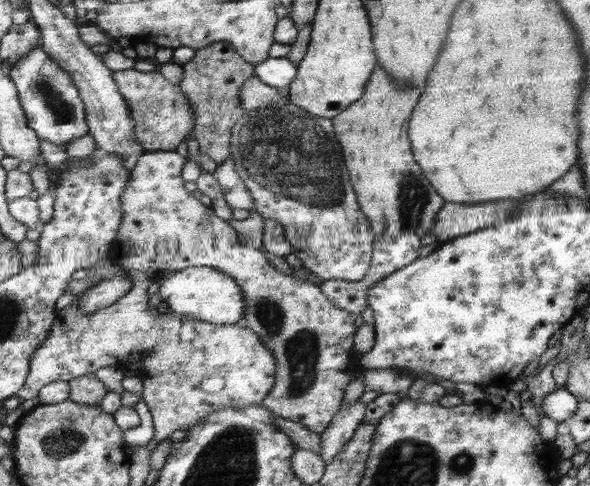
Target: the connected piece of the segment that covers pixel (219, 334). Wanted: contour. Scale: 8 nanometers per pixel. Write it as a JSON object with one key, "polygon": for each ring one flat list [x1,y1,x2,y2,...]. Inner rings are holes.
{"polygon":[[129,270,129,279,133,282,129,294,119,300,117,304,104,308,95,314,83,314,80,311,80,298,85,294,74,296,71,304,58,311,58,320,52,328,50,338,34,355,31,361,31,372,25,386,18,392,18,398,26,401,40,395,40,390,48,384,57,381,69,381,80,376,95,373,101,368,115,366,124,373,130,364,143,362,142,368,137,370,142,382,143,401,146,404,154,424,155,441,160,443,177,430,189,431,196,424,202,422,224,408,245,408,254,404,262,404,266,396,276,384,277,363,270,348,247,328,244,321,235,324,211,324,204,320,182,318,170,311,165,315,157,313,157,309,149,307,149,285,152,278,140,270],[221,376,224,380,222,389,217,392,203,390,203,382,209,378]]}

